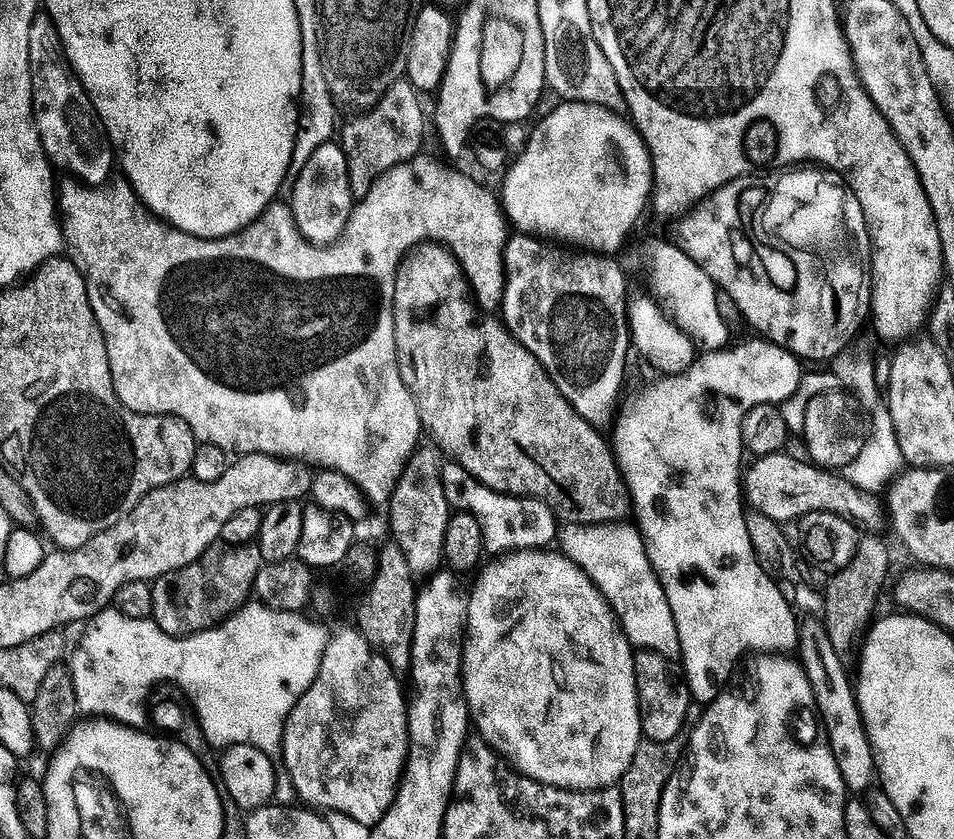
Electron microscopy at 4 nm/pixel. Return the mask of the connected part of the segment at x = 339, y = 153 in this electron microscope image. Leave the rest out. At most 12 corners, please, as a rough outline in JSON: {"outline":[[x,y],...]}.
{"outline":[[318,146],[295,180],[310,243],[343,236],[354,207],[343,147]]}

